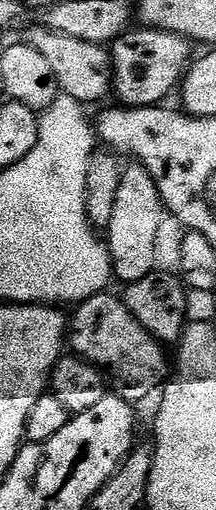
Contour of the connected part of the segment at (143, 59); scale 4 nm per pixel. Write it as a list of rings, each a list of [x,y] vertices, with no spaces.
[[[139,26],[135,29],[127,30],[125,35],[115,39],[109,48],[110,63],[114,67],[114,81],[112,84],[113,94],[118,94],[117,102],[123,107],[156,107],[159,106],[170,94],[175,94],[176,88],[181,84],[191,62],[190,55],[191,40],[185,39],[182,35],[168,33],[167,31],[157,31],[155,27]]]

